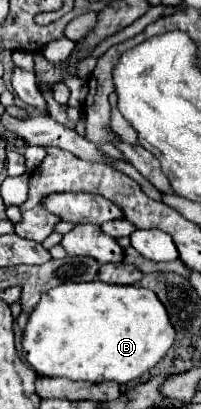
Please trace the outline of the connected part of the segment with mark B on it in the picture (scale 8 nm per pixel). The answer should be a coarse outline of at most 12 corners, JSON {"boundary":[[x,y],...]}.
{"boundary":[[93,280],[41,296],[39,376],[127,384],[175,328],[153,290]]}

